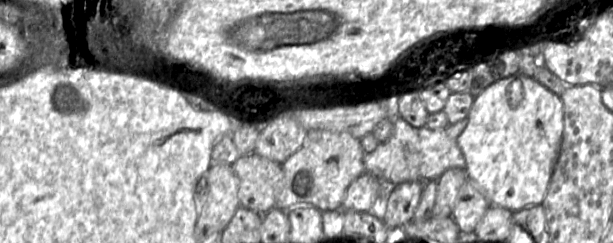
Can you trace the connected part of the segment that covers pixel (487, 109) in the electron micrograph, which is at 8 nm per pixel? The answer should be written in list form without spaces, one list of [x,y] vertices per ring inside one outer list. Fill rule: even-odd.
[[[522,73],[494,82],[474,98],[468,124],[457,138],[466,161],[468,180],[487,198],[491,206],[516,212],[542,204],[559,154],[563,130],[564,105],[559,95]]]

